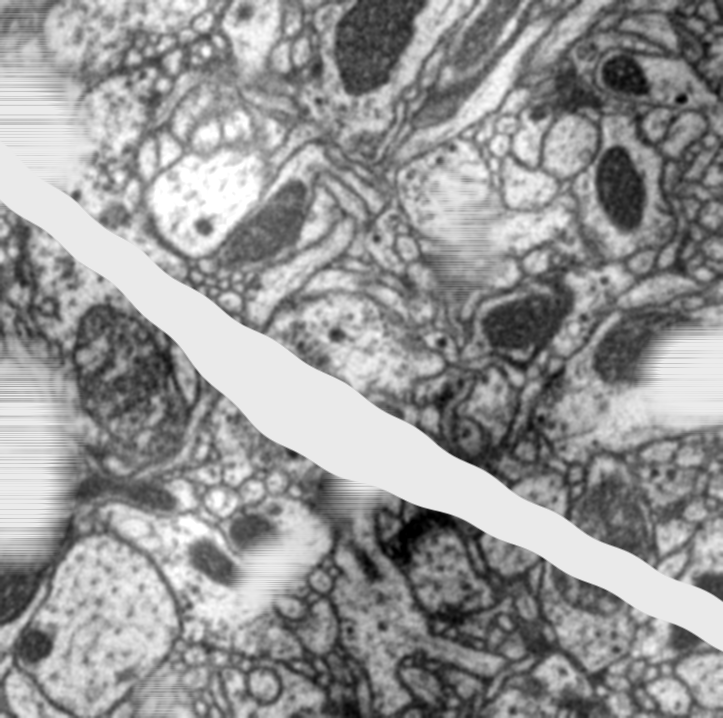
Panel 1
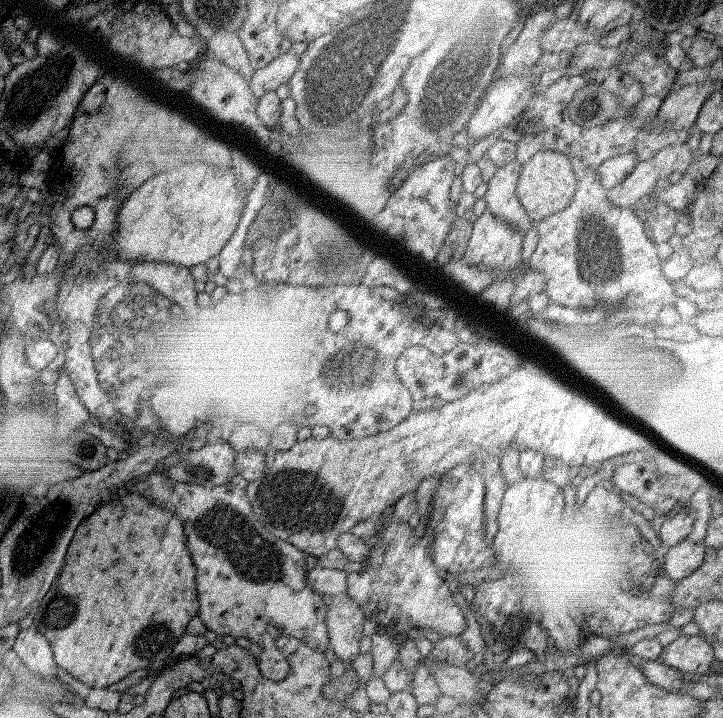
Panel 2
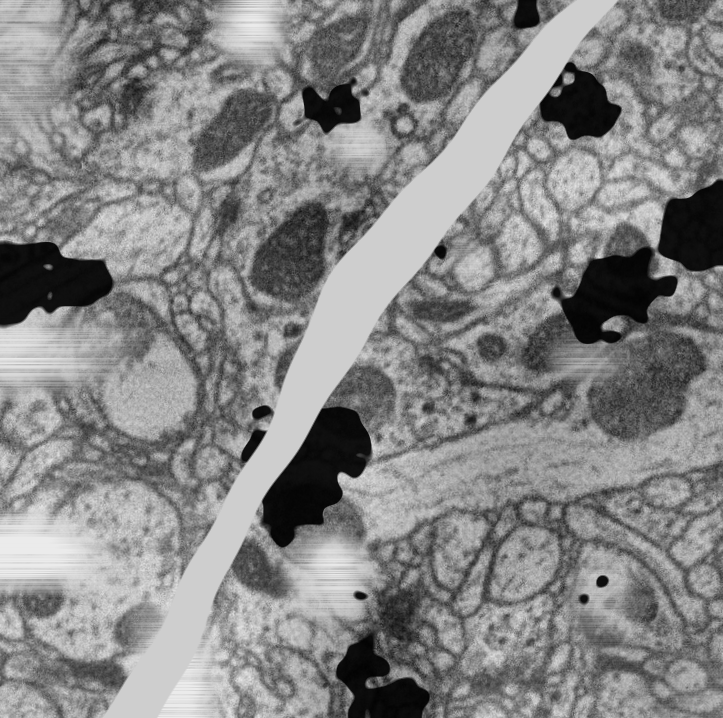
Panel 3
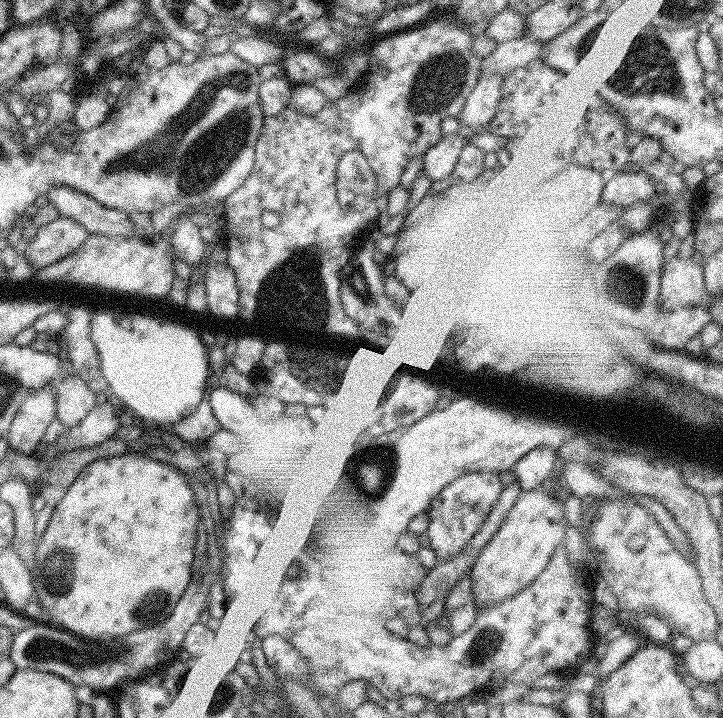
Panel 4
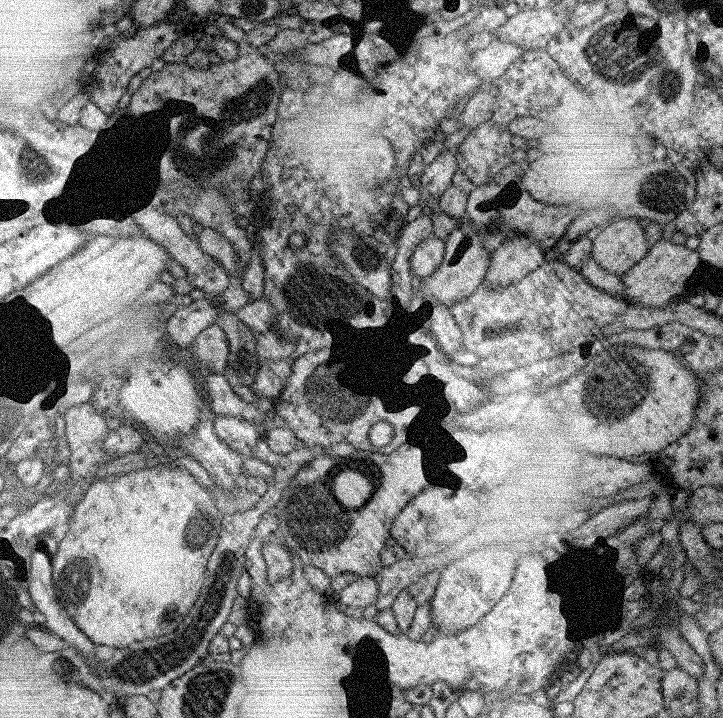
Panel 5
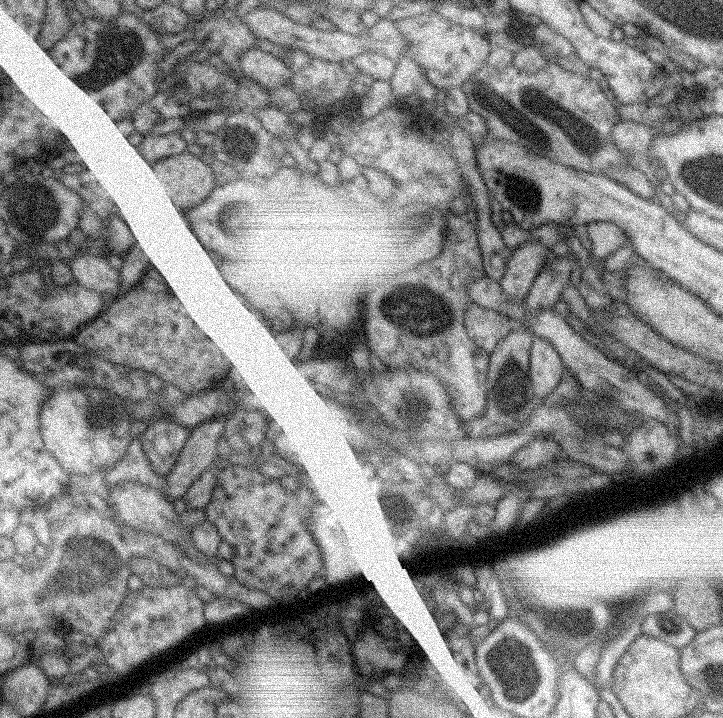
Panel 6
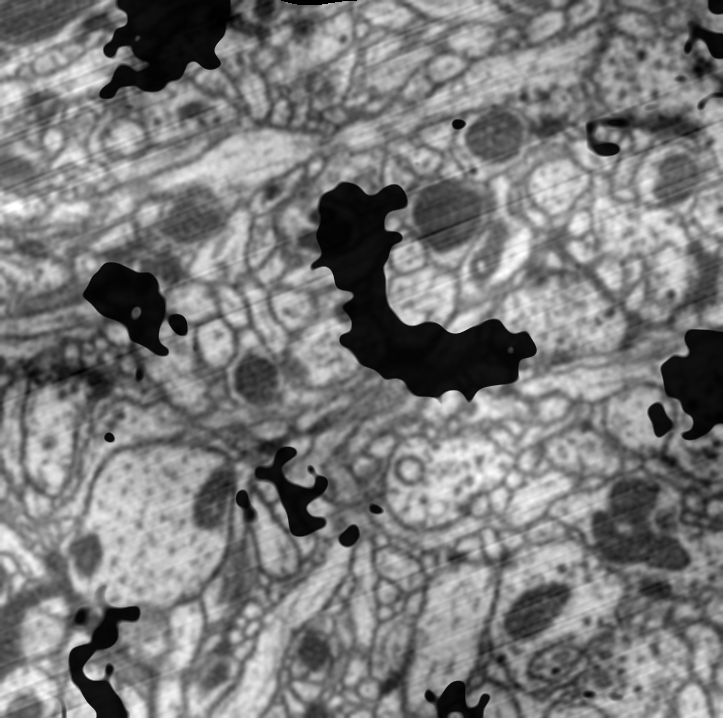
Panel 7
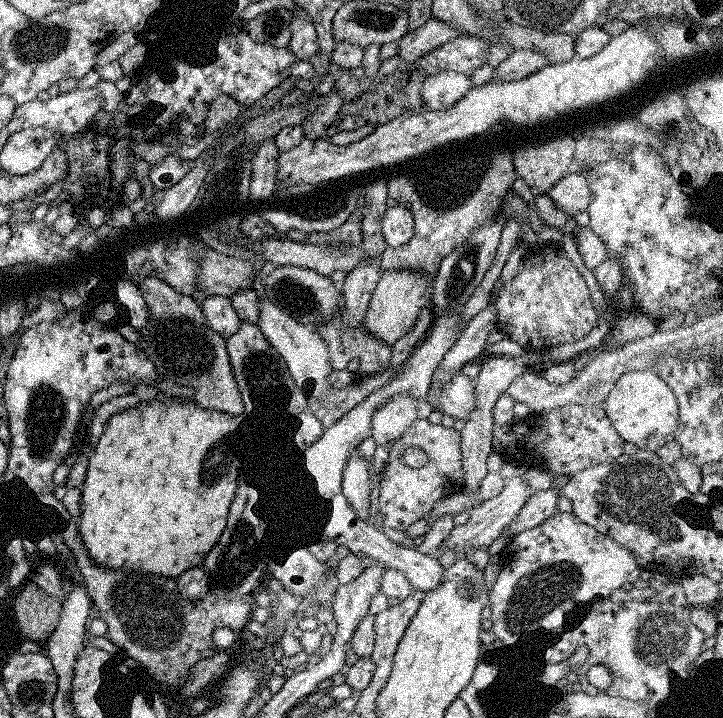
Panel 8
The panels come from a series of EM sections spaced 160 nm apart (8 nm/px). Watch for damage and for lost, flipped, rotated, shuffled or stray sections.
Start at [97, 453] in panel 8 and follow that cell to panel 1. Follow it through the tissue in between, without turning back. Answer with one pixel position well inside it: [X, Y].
[109, 619]

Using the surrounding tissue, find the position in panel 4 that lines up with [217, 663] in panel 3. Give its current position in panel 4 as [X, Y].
[192, 635]

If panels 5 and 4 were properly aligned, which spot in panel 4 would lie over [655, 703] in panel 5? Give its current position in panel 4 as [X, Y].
[681, 691]

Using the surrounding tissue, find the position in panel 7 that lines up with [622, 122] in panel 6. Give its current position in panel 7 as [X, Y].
[115, 121]

